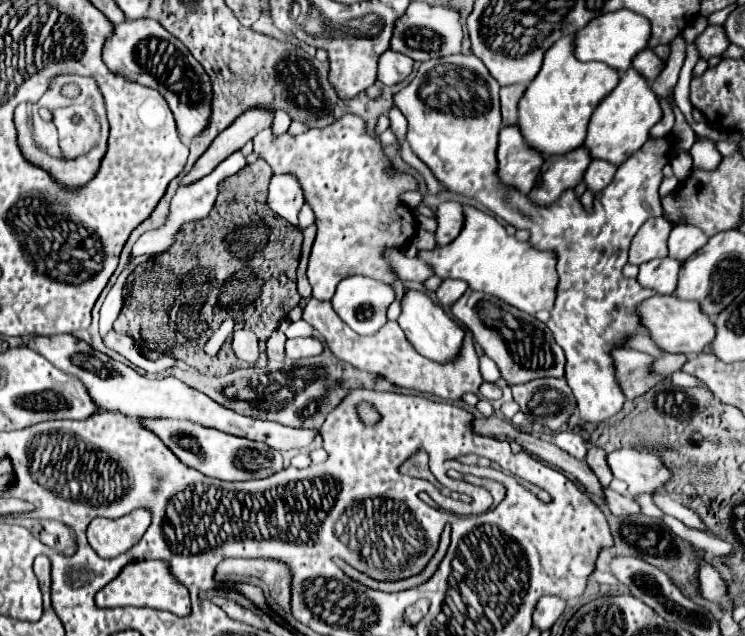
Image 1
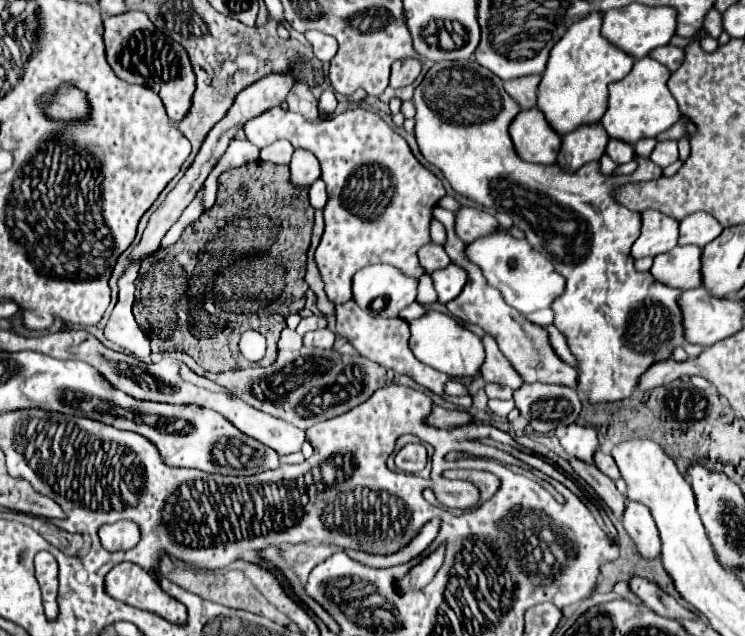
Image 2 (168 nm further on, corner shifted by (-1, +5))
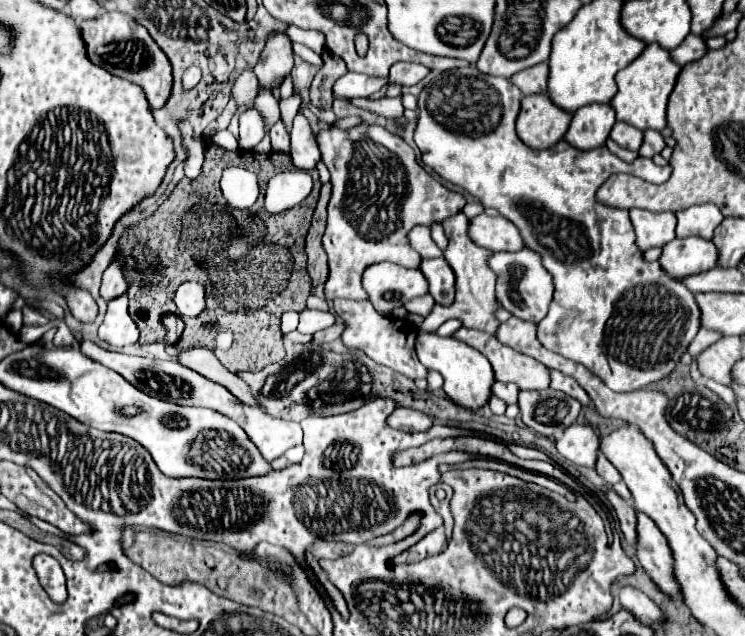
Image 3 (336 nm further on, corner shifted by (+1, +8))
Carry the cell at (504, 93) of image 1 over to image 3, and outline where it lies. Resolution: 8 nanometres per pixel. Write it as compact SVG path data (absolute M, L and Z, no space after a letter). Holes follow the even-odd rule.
M541 62L537 66L531 66L527 70L517 72L511 78L511 82L523 94L539 94L539 92L547 92L547 78L549 78L549 64Z

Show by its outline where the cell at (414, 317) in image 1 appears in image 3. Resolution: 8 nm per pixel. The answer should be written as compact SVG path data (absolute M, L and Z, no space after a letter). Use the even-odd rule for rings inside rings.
M419 334L415 350L417 350L419 362L425 368L433 368L443 376L445 380L443 390L453 400L453 404L475 412L489 402L495 376L493 376L493 368L489 360L481 352L477 352L475 348L469 348L467 344L455 338L441 338L437 334Z

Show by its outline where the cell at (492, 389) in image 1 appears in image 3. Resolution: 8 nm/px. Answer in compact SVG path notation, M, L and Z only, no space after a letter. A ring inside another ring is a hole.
M495 382L495 384L493 384L493 394L495 394L495 396L499 396L501 400L505 400L507 404L517 404L519 388L517 388L517 384L503 384L503 382Z

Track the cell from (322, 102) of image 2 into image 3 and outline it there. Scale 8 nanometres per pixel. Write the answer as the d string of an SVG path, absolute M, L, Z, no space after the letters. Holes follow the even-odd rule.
M347 72L345 76L337 78L333 92L341 98L353 98L353 96L363 96L369 98L371 94L379 92L383 86L387 86L387 78L371 78L365 74L355 74L355 72Z

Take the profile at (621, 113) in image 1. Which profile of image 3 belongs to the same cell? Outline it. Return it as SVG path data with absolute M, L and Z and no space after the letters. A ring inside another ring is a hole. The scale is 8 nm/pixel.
M649 44L643 50L643 54L637 56L637 60L633 60L633 64L623 68L615 78L619 92L615 94L611 104L617 112L617 120L629 122L641 130L647 130L647 128L663 130L665 128L667 98L675 86L679 72L681 72L681 66L677 66L677 62L671 60L669 50L661 48L659 44Z

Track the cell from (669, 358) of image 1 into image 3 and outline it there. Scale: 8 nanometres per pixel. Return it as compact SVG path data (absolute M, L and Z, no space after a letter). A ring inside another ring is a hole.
M701 328L701 330L697 332L697 336L695 336L695 340L693 340L691 346L689 346L689 354L691 354L693 358L699 356L705 348L709 348L711 344L715 344L719 338L721 338L721 332L709 332L707 328Z

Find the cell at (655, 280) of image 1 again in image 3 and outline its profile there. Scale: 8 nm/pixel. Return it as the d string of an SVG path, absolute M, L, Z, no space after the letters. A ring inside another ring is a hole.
M699 236L675 238L671 240L661 254L661 266L677 280L701 274L717 266L719 252L711 240L701 240Z

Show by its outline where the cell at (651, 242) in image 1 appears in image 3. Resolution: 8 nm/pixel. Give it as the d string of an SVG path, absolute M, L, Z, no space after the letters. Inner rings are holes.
M631 208L631 222L637 234L637 246L649 250L665 246L675 238L675 214L673 212L651 212L643 208Z

